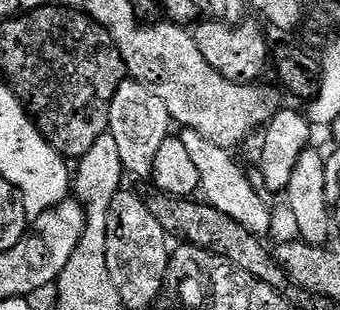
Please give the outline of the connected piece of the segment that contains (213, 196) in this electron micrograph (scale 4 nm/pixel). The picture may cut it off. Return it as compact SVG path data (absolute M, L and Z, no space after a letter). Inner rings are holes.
M189 128L182 130L181 136L185 148L193 159L199 172L199 188L201 197L208 205L212 205L217 211L224 212L237 223L241 223L251 233L266 235L271 229L271 209L263 202L264 194L251 186L249 178L243 174L243 169L234 161L232 150L217 147L217 143L209 143L205 135L197 135L197 131Z

